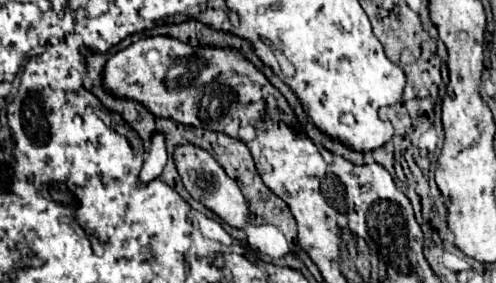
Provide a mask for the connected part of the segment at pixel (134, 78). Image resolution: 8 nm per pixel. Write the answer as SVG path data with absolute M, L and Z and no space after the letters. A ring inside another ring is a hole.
M170 37L140 39L112 55L102 71L102 87L114 97L142 103L154 117L220 131L230 137L236 137L240 125L246 125L266 109L266 95L280 95L240 53L232 49L190 47ZM150 51L158 53L156 63L148 61Z

